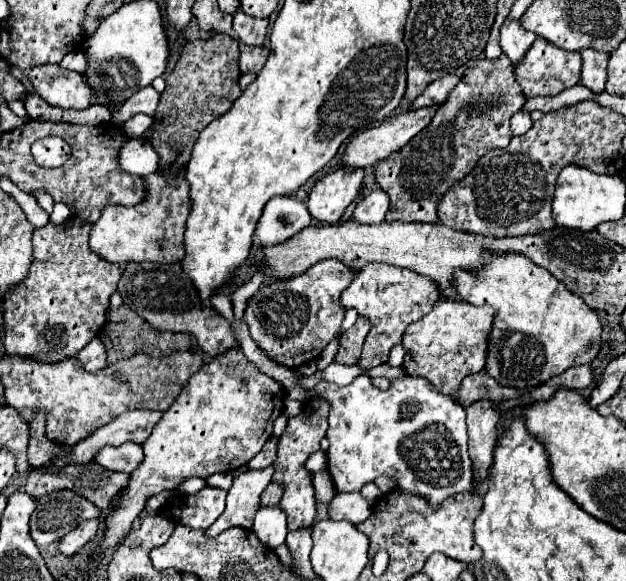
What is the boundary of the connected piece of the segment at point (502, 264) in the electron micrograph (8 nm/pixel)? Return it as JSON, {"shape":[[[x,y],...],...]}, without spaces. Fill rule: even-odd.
{"shape":[[[488,254],[486,264],[478,274],[456,270],[454,286],[462,300],[474,306],[488,304],[498,312],[494,328],[490,332],[486,372],[504,386],[516,390],[528,390],[528,386],[536,388],[572,366],[590,364],[602,350],[602,322],[598,314],[580,296],[568,292],[566,286],[560,280],[556,280],[548,270],[536,266],[532,260],[520,254]]]}

